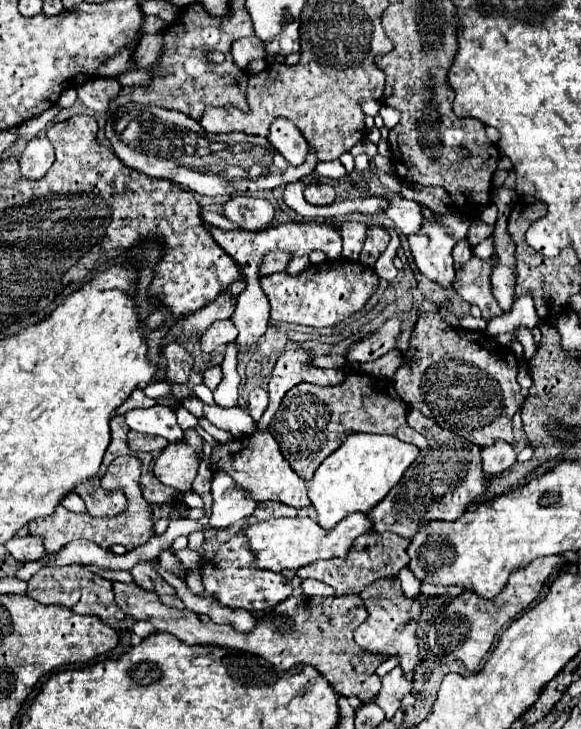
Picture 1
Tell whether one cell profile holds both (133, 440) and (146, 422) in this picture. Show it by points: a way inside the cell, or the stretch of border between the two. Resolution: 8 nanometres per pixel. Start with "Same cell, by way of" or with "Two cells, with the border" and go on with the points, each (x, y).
Two cells, with the border (129, 429), (135, 430), (137, 433), (149, 434), (152, 436), (161, 436), (162, 438), (165, 438), (165, 441), (168, 441), (169, 443)

